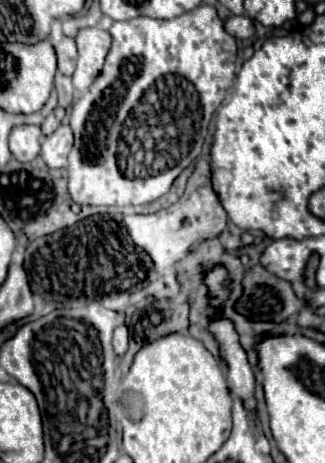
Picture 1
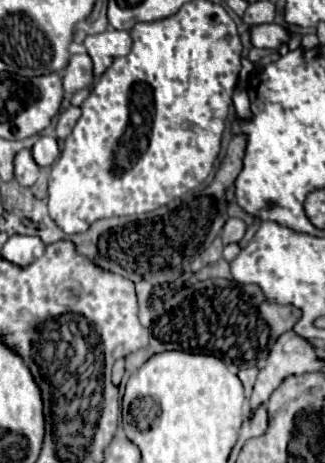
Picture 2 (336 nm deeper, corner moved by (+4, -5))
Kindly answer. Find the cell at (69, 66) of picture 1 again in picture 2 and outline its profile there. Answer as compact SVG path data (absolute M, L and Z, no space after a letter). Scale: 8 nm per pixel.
M87 53L73 55L69 65L63 71L63 89L67 93L75 93L93 83L93 63Z

